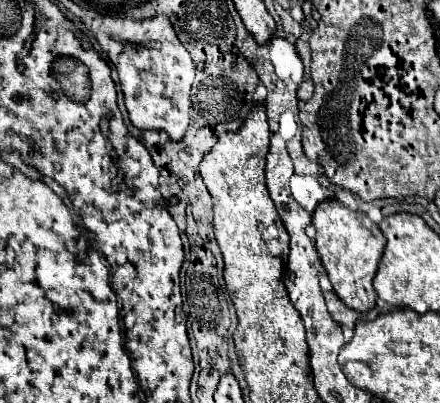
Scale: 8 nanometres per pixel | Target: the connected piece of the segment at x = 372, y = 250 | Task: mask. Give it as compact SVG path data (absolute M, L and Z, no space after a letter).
M324 199L316 207L312 225L316 227L316 249L336 295L354 311L370 311L376 305L372 279L376 277L382 251L386 247L386 237L380 227L374 225L366 215L350 211L334 199Z

